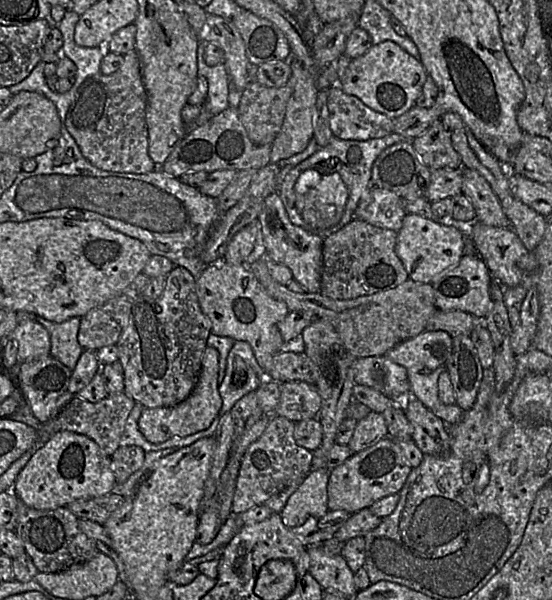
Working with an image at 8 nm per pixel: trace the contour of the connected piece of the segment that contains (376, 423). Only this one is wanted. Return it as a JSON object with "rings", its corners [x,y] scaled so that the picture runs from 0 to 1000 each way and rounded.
{"rings":[[[670,687],[663,695],[647,702],[632,747],[639,755],[658,752],[703,727],[694,690]]]}

